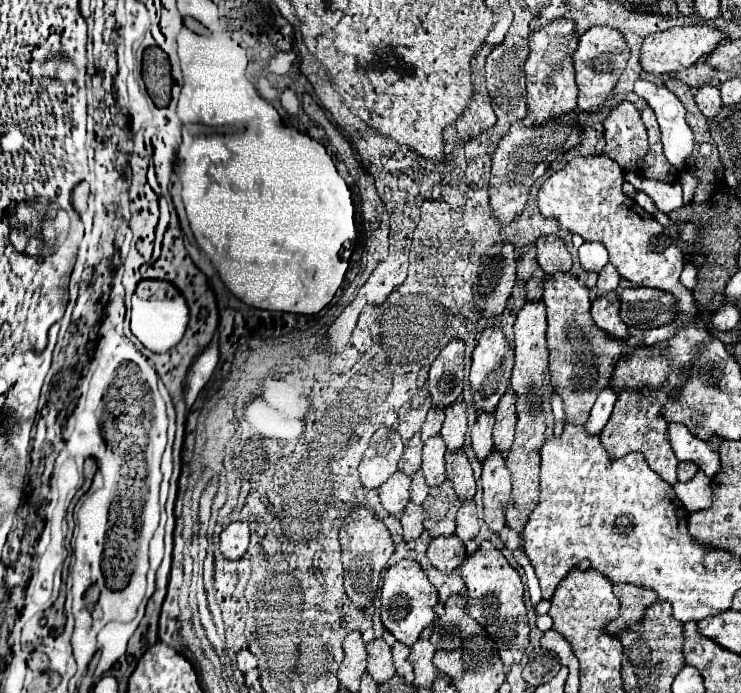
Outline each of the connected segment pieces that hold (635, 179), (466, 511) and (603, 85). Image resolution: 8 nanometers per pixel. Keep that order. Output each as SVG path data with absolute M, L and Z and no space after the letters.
M624 172L624 182L630 182L638 192L648 194L656 202L656 208L660 208L664 214L670 214L672 210L678 210L682 206L680 184L666 184L666 182L658 182L658 180L648 180L636 172Z
M474 500L462 502L462 508L458 510L458 516L456 516L456 536L462 542L468 542L476 538L478 530L480 530L480 524L476 518L476 502Z
M594 26L580 36L578 50L574 52L574 68L576 68L576 82L580 88L578 94L578 108L584 112L594 112L606 96L614 90L622 70L626 68L626 60L630 56L630 48L624 36L610 26Z

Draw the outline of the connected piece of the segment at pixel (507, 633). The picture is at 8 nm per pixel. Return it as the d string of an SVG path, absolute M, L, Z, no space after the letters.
M482 542L478 550L474 554L468 554L458 568L468 588L466 612L478 624L482 624L486 632L492 636L492 640L498 644L498 652L506 668L510 668L512 664L520 664L520 658L528 648L528 638L530 638L526 606L522 602L524 590L522 590L520 574L490 542Z

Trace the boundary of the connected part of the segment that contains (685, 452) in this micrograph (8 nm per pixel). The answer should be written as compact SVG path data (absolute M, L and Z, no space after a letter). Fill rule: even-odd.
M670 424L668 432L670 432L672 450L674 450L674 454L676 454L678 460L692 460L710 478L714 478L718 474L718 470L720 470L718 452L710 450L706 442L694 438L690 434L690 430L686 430L684 424Z

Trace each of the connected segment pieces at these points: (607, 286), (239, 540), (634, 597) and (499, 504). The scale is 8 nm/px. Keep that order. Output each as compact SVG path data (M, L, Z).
M608 262L600 272L598 272L598 284L596 290L598 294L606 294L606 292L614 292L620 284L620 274L618 270Z
M232 522L220 536L220 550L230 560L240 560L250 542L248 522Z
M614 584L614 594L620 600L620 612L612 622L606 624L606 632L610 634L616 634L622 628L638 622L644 610L658 600L654 590L648 590L644 586L632 586L632 584Z
M492 450L482 464L482 490L484 490L484 520L490 530L500 532L506 526L506 508L510 500L510 472L504 456Z

